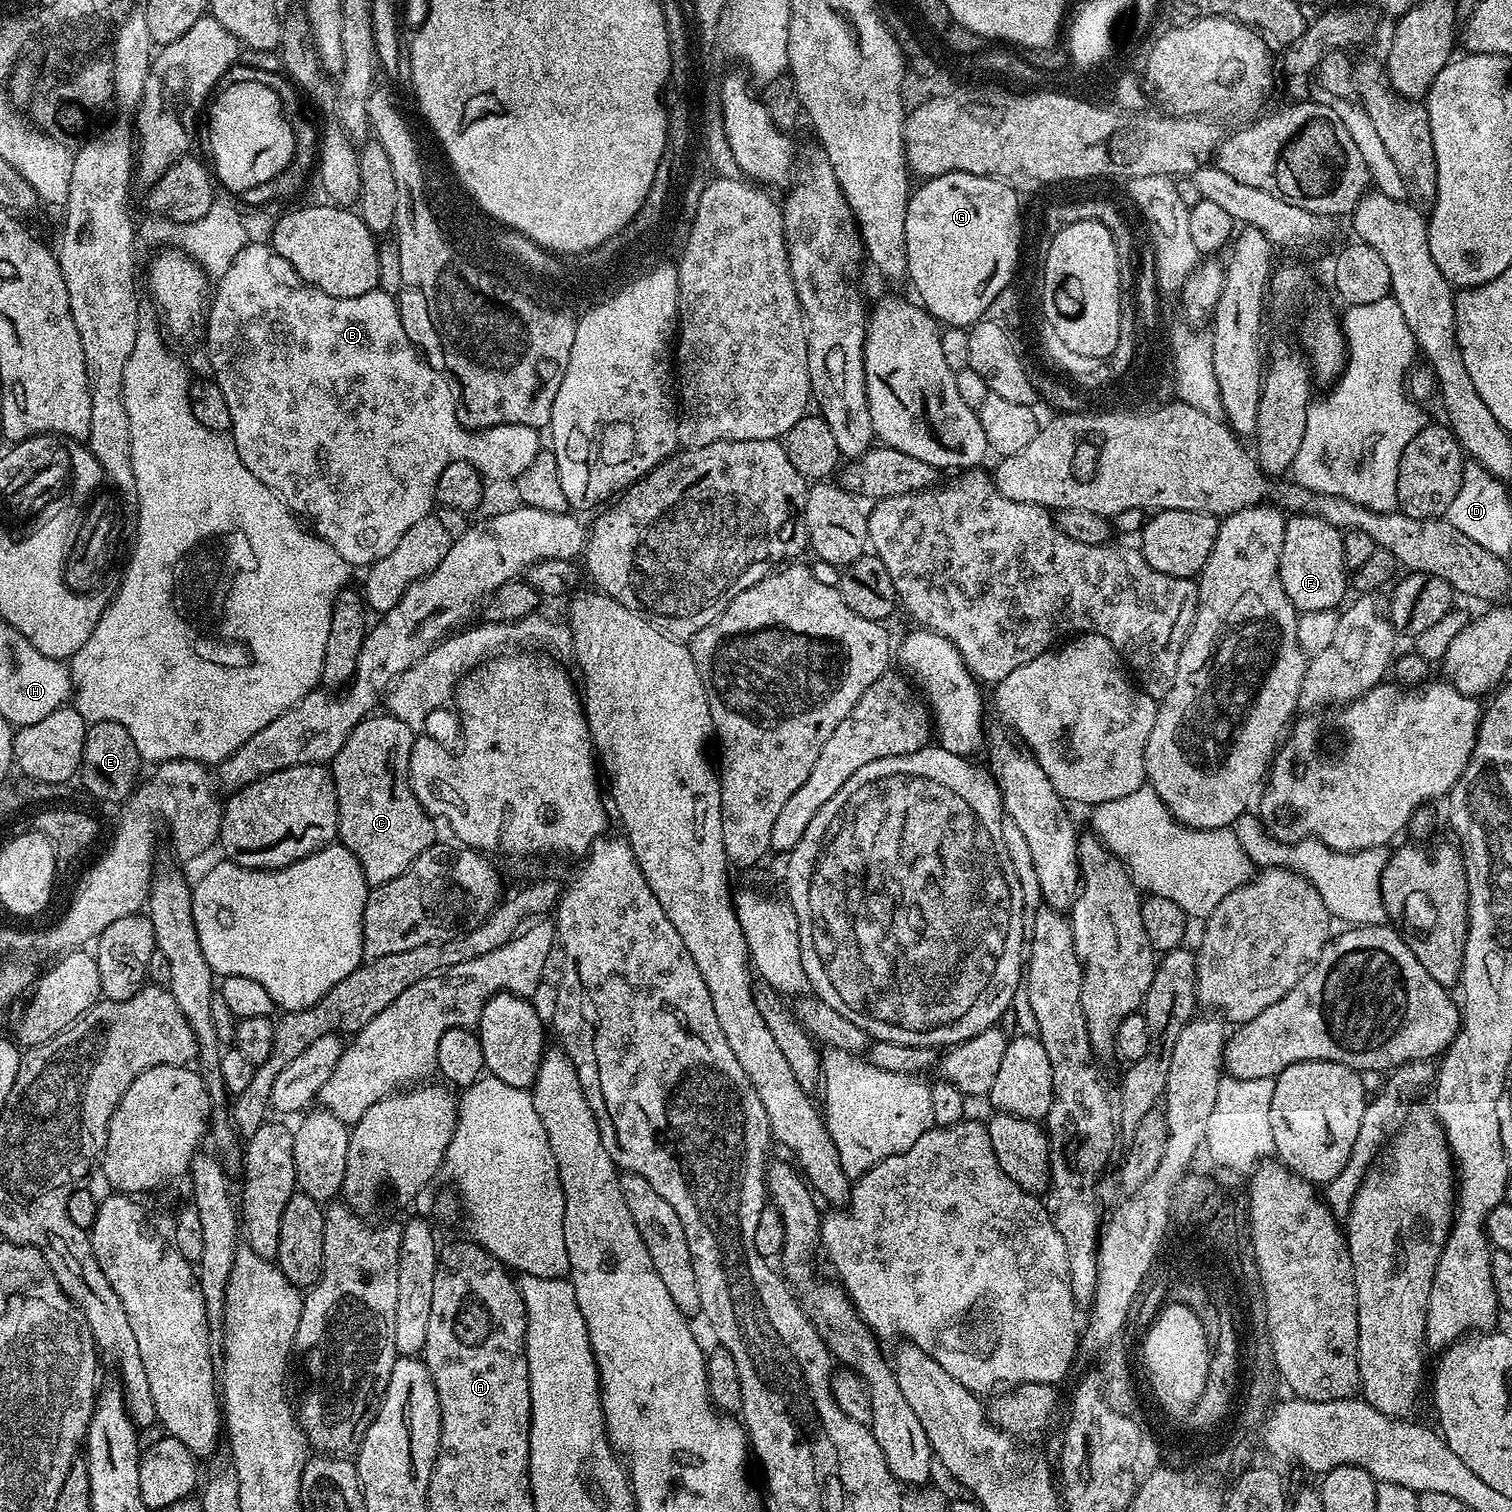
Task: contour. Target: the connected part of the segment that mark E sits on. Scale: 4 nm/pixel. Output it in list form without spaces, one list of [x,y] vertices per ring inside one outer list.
[[[98,722],[88,725],[86,742],[80,759],[78,780],[96,800],[105,800],[108,804],[123,805],[136,790],[141,779],[142,761],[138,754],[138,746],[134,746],[134,738],[126,731],[126,726],[118,726],[118,722]]]

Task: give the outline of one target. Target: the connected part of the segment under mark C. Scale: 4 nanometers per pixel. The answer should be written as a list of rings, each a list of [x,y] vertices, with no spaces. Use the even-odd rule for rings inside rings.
[[[387,714],[365,716],[358,726],[346,738],[342,750],[330,761],[332,781],[336,787],[338,802],[338,826],[336,835],[362,866],[362,874],[369,886],[385,884],[398,878],[408,869],[427,848],[437,843],[437,825],[418,802],[408,777],[410,766],[410,750],[414,739],[414,729],[406,726],[406,722],[398,722],[398,718]]]

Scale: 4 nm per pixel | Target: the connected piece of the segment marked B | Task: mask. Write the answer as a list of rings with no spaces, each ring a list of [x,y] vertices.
[[[249,242],[240,251],[238,258],[230,262],[230,270],[226,270],[226,274],[218,278],[217,284],[220,285],[217,288],[215,285],[206,313],[208,360],[216,371],[214,379],[218,390],[222,390],[222,395],[230,405],[230,435],[238,450],[238,458],[242,458],[246,470],[250,470],[250,474],[254,474],[258,482],[270,486],[270,490],[280,496],[280,501],[315,535],[321,536],[327,544],[334,546],[334,550],[338,550],[338,554],[342,554],[349,566],[367,566],[378,558],[386,558],[386,554],[390,554],[390,550],[398,546],[402,534],[406,534],[406,530],[410,530],[414,522],[422,522],[422,518],[430,515],[436,504],[438,474],[442,474],[442,470],[446,470],[450,462],[470,462],[488,482],[515,482],[522,470],[526,470],[526,466],[534,462],[534,458],[542,451],[541,433],[537,429],[521,424],[499,424],[473,430],[460,425],[456,413],[456,396],[452,393],[451,386],[444,375],[429,366],[428,361],[420,355],[420,349],[412,345],[410,338],[406,338],[397,297],[377,290],[358,294],[358,298],[334,298],[317,288],[291,288],[290,285],[276,280],[275,274],[272,273],[272,260],[274,261],[274,253],[267,243]]]

